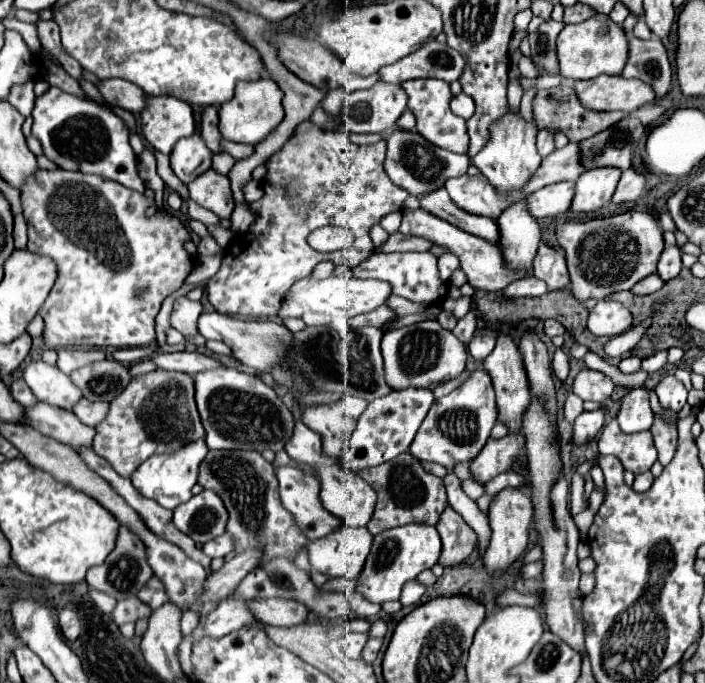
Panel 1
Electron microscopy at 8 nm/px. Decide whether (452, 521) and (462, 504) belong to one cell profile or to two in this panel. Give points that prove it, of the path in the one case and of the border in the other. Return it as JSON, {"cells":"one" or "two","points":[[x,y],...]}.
{"cells":"two","points":[[449,505],[450,508],[453,508],[464,517],[464,520],[478,535],[478,549]]}

